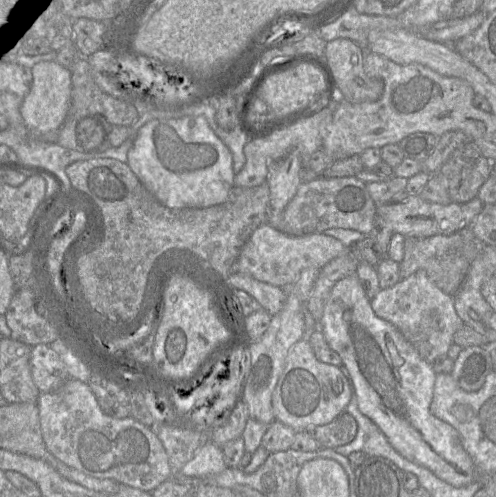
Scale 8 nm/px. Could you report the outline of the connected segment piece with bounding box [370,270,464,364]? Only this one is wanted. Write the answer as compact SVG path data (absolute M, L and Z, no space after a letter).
M418 270L409 277L400 279L392 287L381 289L370 300L370 305L376 316L393 324L414 346L420 356L430 364L447 355L450 346L454 343L454 333L464 324L456 313L453 297L439 289L424 270Z

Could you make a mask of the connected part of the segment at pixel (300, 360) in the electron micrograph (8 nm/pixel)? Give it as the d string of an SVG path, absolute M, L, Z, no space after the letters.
M299 340L289 350L282 374L272 394L276 421L295 431L305 431L333 421L351 399L350 385L339 367L319 361L309 340Z

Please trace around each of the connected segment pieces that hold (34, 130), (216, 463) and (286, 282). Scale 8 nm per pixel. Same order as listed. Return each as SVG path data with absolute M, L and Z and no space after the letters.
M44 61L35 64L31 73L31 88L20 107L25 125L33 135L58 133L71 107L72 82L70 70L56 61Z
M209 440L197 450L194 457L183 466L180 472L190 478L206 478L226 468L221 447Z
M268 223L252 232L234 263L234 271L245 273L256 280L287 289L305 268L322 268L348 250L341 241L323 233L291 236Z

